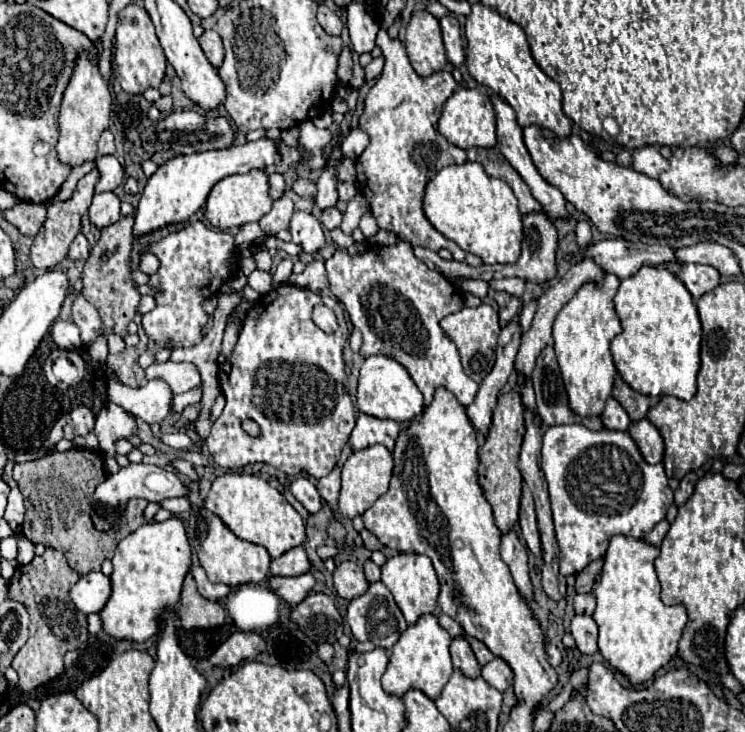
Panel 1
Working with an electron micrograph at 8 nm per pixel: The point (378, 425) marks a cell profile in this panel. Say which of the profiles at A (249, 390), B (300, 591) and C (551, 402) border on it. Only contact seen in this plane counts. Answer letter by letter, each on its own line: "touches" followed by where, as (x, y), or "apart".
A: touches (351, 429)
B: apart
C: apart

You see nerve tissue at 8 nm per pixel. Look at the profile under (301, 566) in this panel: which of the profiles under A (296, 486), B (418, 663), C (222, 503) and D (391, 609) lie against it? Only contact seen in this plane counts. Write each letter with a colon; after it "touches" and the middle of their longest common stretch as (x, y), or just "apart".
A: apart
B: apart
C: touches (286, 550)
D: apart

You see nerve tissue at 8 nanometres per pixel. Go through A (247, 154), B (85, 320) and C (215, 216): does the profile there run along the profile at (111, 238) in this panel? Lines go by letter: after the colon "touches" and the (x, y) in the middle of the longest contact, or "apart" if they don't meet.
A: touches (133, 224)
B: touches (99, 316)
C: apart

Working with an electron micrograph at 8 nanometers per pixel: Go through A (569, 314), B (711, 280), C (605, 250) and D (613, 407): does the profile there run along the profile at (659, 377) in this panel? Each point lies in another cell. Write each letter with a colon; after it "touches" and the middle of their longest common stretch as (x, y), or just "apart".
A: touches (619, 324)
B: touches (686, 287)
C: touches (640, 268)
D: apart

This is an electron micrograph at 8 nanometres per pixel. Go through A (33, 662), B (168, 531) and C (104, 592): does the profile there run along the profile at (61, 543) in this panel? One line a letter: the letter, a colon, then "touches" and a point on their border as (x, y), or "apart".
A: touches (65, 558)
B: touches (126, 536)
C: touches (90, 572)

